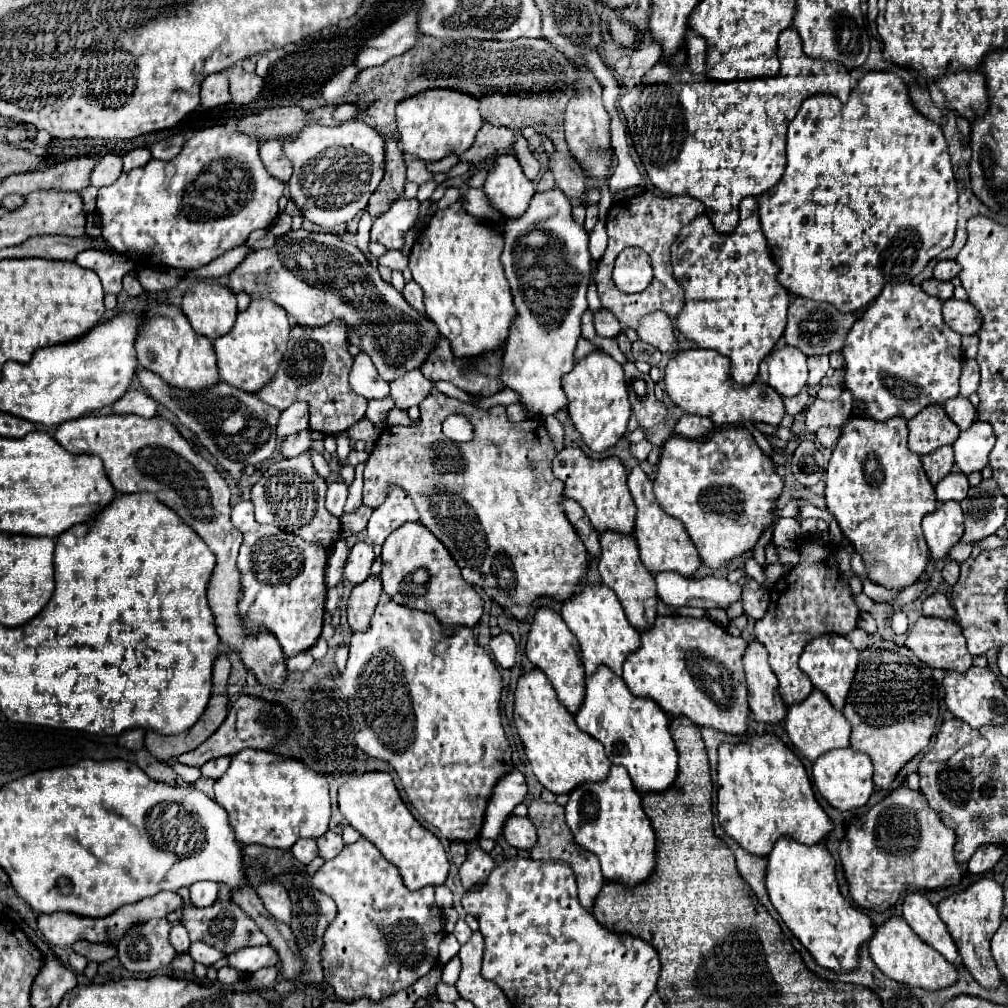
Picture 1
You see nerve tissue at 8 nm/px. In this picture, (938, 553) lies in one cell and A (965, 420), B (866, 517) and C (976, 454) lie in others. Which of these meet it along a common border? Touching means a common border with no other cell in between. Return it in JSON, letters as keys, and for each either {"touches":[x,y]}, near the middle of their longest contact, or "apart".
{"A":"apart","B":{"touches":[922,529]},"C":"apart"}

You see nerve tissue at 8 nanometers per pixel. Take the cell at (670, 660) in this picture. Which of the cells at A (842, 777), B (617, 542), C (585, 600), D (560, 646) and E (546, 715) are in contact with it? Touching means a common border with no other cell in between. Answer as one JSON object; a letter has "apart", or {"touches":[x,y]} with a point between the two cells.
{"A":"apart","B":{"touches":[651,623]},"C":{"touches":[630,653]},"D":"apart","E":"apart"}

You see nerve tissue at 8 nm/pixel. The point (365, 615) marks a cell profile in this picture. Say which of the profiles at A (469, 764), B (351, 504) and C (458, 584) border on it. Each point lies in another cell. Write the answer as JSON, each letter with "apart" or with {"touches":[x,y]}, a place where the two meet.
{"A":{"touches":[370,622]},"B":"apart","C":{"touches":[381,583]}}

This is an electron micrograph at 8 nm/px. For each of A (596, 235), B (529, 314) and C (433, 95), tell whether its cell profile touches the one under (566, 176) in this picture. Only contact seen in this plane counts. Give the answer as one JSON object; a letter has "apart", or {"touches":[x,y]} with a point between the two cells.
{"A":"apart","B":{"touches":[564,193]},"C":{"touches":[443,87]}}

